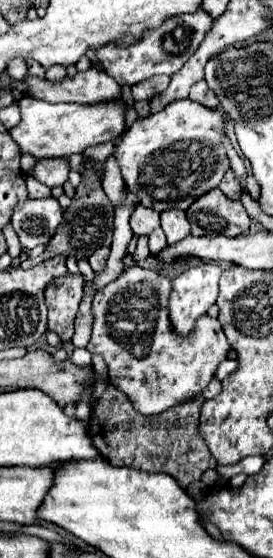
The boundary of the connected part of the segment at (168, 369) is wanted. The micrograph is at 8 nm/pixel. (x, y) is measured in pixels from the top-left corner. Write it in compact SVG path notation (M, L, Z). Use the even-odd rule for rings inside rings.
M129 266L129 268L125 268L123 276L119 276L119 280L107 284L93 298L93 308L91 308L93 332L91 332L87 350L91 354L103 356L107 370L109 370L111 384L117 390L125 392L127 398L131 400L133 408L145 416L165 412L171 406L183 404L183 402L195 398L197 394L201 394L201 390L213 378L217 364L227 358L227 352L231 348L223 334L219 320L211 318L207 314L197 318L195 328L187 336L181 336L179 332L175 332L171 326L171 320L169 320L169 310L167 310L169 296L171 296L171 280L167 276L163 276L157 270Z

